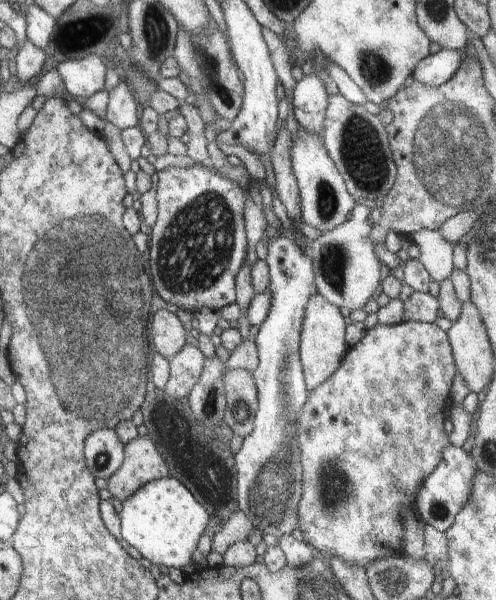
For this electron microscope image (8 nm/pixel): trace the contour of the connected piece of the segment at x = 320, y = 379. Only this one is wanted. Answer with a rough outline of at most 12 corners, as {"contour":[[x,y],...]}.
{"contour":[[310,296],[299,355],[308,392],[340,368],[346,320]]}

